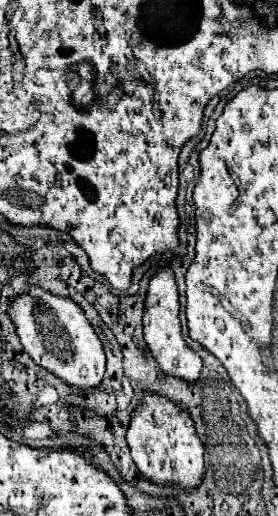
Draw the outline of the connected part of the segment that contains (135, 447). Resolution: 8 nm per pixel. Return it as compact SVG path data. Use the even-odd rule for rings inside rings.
M144 394L142 404L132 414L126 440L138 472L152 484L174 486L186 492L194 492L202 484L204 446L194 432L192 418L168 398L162 398L158 394Z

